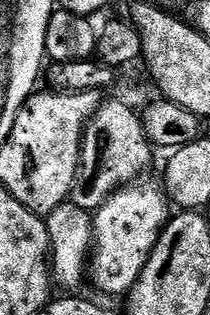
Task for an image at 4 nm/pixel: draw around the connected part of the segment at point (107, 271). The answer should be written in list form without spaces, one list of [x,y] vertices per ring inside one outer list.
[[[137,181],[116,191],[92,216],[93,246],[87,275],[105,295],[128,296],[171,218],[171,200],[162,184],[145,182]]]

